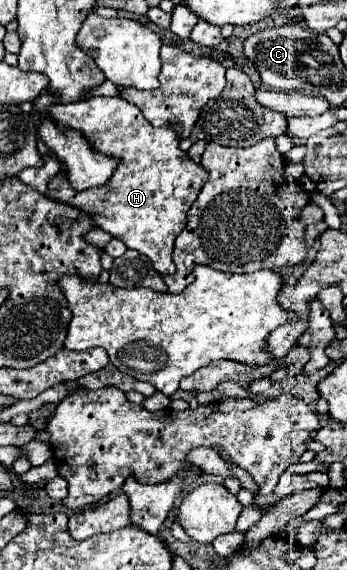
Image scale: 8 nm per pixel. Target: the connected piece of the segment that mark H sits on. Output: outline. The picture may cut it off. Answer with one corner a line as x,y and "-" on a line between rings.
91,96
73,104
55,104
49,108
49,116
53,116
59,126
81,130
95,150
121,160
109,184
103,188
75,192
67,184
67,178
57,174
49,180
49,196
93,216
97,226
123,240
127,248
149,256
161,276
175,274
171,258
175,238
185,228
185,212
195,202
199,188
203,188
209,176
207,168
193,162
189,154
181,150
181,136
177,128
151,126
141,110
121,96

